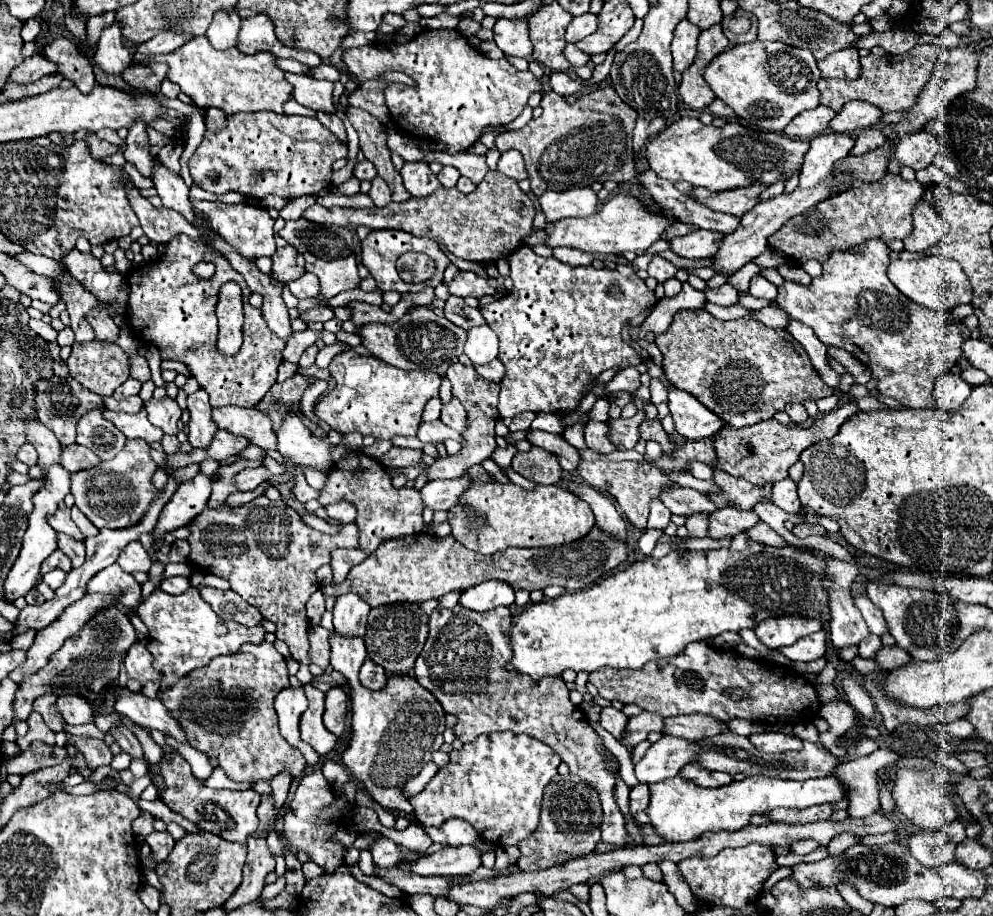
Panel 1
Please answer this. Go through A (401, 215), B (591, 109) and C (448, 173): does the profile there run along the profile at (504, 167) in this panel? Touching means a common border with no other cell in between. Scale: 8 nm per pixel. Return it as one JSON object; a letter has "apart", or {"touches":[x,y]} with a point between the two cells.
{"A":{"touches":[506,175]},"B":{"touches":[522,158]},"C":"apart"}

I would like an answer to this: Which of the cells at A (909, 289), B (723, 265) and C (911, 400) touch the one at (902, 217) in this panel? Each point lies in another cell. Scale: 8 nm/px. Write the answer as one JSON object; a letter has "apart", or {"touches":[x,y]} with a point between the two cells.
{"A":"apart","B":{"touches":[794,216]},"C":{"touches":[855,246]}}

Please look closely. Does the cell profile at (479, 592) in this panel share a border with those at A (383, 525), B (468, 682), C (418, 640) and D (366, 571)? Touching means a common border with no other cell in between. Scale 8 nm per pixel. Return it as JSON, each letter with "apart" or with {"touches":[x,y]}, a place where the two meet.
{"A":"apart","B":{"touches":[483,612]},"C":"apart","D":{"touches":[489,580]}}

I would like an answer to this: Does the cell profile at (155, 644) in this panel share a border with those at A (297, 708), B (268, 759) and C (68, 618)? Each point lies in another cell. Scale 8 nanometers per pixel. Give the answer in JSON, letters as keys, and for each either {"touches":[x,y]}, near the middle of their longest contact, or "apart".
{"A":"apart","B":{"touches":[230,654]},"C":"apart"}

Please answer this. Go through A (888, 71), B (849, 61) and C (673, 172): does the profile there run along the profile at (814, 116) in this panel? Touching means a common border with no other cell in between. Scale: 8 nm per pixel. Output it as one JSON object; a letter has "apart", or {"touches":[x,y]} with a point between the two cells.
{"A":{"touches":[829,107]},"B":"apart","C":{"touches":[794,137]}}

